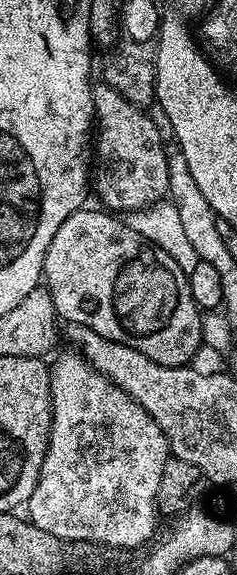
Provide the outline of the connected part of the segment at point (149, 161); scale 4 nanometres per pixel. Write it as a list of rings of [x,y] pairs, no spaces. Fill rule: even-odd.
[[[105,84],[93,87],[94,112],[96,115],[96,141],[92,146],[92,190],[98,193],[103,207],[110,212],[129,212],[143,206],[152,206],[161,202],[170,193],[168,184],[167,143],[162,142],[162,134],[158,126],[146,115],[147,111],[140,106],[133,106],[116,88]]]

